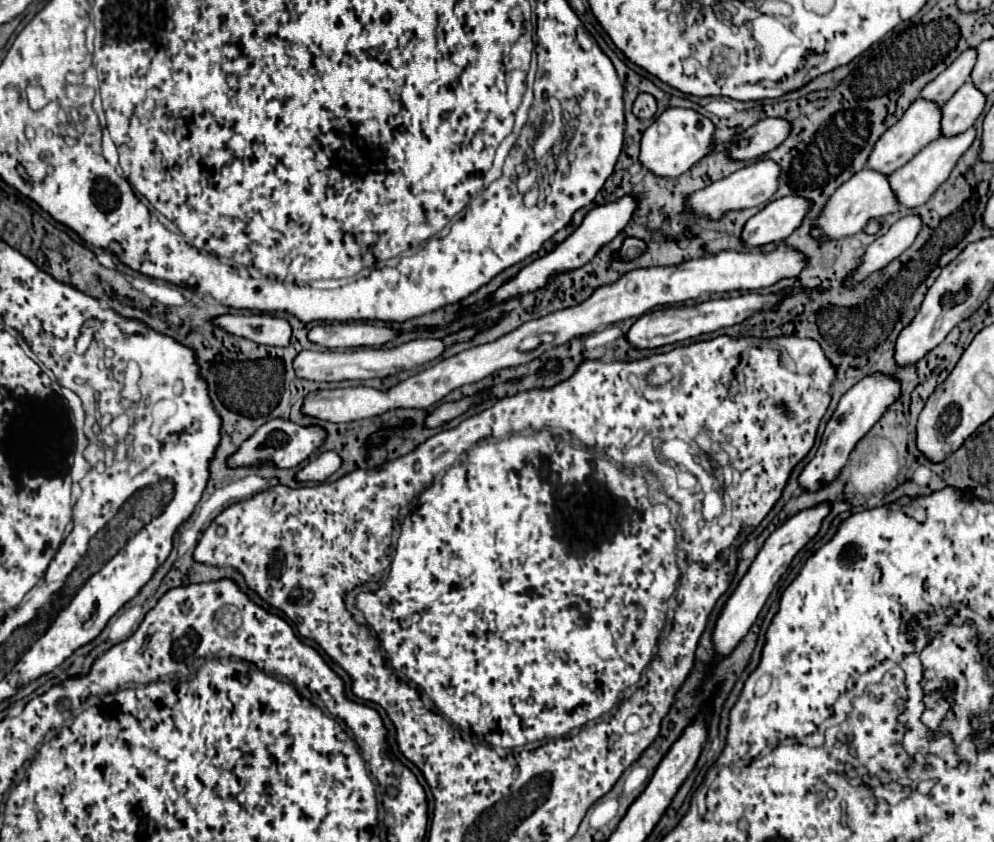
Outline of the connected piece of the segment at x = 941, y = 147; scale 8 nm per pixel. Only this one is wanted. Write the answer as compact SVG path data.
M969 128L967 132L963 132L955 138L939 136L935 142L927 144L911 162L907 162L907 166L903 166L895 174L891 174L889 186L891 186L897 202L907 208L917 208L917 206L925 204L929 200L929 196L949 178L953 166L957 164L961 154L973 144L973 140L975 140L975 128Z

